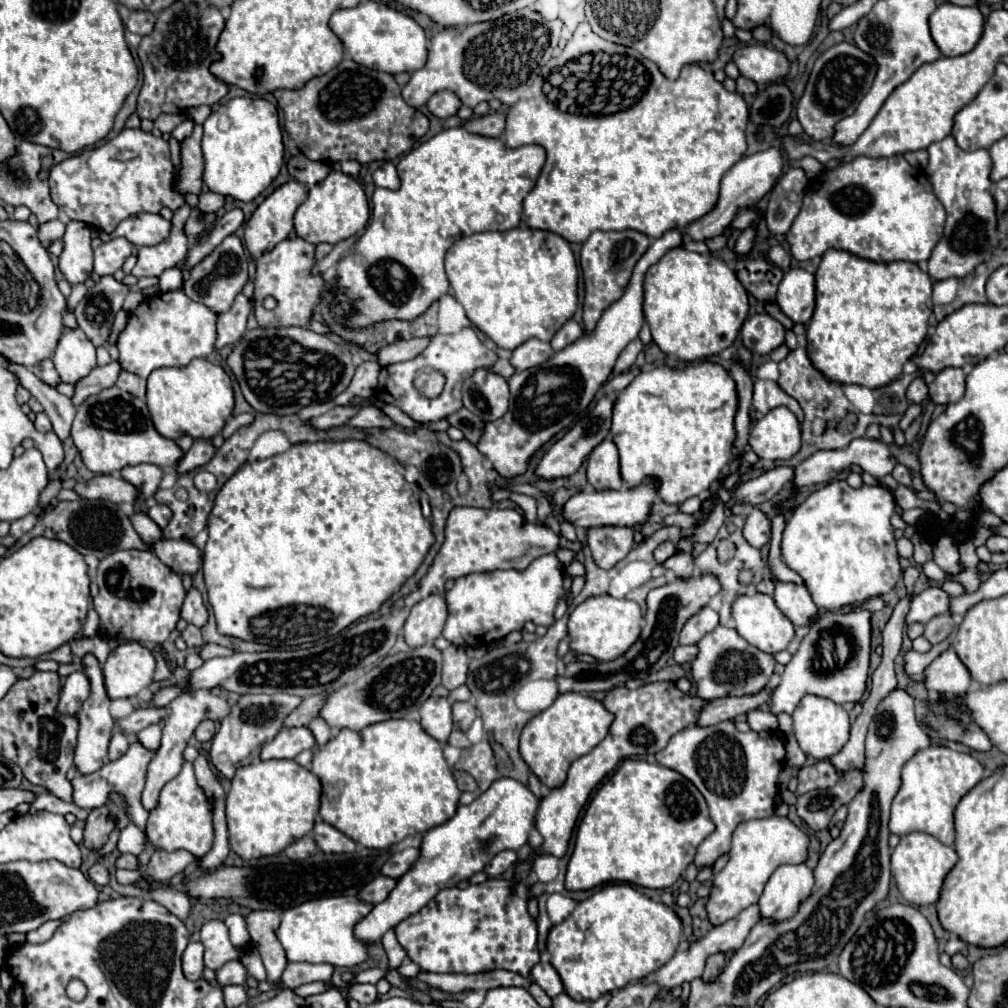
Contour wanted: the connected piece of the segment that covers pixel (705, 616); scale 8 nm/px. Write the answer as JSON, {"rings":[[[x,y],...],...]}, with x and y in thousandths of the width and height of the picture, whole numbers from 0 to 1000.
{"rings":[[[704,602],[694,604],[681,616],[679,624],[675,626],[675,640],[690,640],[710,620],[712,620],[712,608]]]}

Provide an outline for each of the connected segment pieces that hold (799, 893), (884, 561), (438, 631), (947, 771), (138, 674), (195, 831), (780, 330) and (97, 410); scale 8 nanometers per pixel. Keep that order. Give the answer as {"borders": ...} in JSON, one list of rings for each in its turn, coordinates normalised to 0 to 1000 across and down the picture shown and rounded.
{"borders":[[[[800,856],[772,860],[762,872],[752,894],[754,910],[766,912],[768,916],[786,912],[792,906],[794,896],[802,892],[806,878],[808,866],[800,860]]],[[[839,477],[817,481],[788,505],[776,531],[776,555],[798,574],[813,604],[853,600],[867,590],[871,592],[887,584],[895,572],[883,519],[887,505],[887,493],[875,481],[845,485]]],[[[427,590],[415,596],[401,618],[401,634],[407,642],[419,642],[438,630],[444,612],[440,590]]],[[[923,739],[921,743],[909,745],[895,763],[895,781],[885,795],[883,826],[897,830],[907,824],[917,824],[937,838],[946,838],[944,807],[950,795],[974,773],[974,765],[968,751],[937,739]]],[[[139,638],[115,642],[101,660],[103,682],[107,691],[121,693],[137,689],[143,682],[151,678],[153,664],[155,664],[153,652]]],[[[183,757],[177,771],[167,775],[159,785],[159,797],[155,803],[149,805],[147,818],[145,818],[147,834],[155,842],[175,844],[185,842],[194,850],[200,850],[208,844],[212,834],[212,820],[210,820],[210,797],[204,793],[202,785],[196,781],[192,771],[190,757]]],[[[762,311],[746,313],[736,322],[736,340],[748,352],[762,352],[778,340],[778,324]]],[[[109,384],[97,392],[87,394],[75,410],[71,422],[71,436],[77,443],[81,457],[93,469],[113,469],[123,465],[125,461],[151,459],[157,463],[175,463],[183,447],[175,441],[175,438],[161,434],[149,416],[147,404],[143,398],[137,398],[129,390]]]]}

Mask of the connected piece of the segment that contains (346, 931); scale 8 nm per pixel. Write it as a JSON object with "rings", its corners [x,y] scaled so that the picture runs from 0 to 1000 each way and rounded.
{"rings":[[[319,890],[304,894],[280,906],[280,916],[276,920],[276,932],[284,943],[286,953],[304,955],[327,955],[331,959],[351,959],[365,951],[365,938],[351,930],[351,920],[367,904],[369,896],[355,890]]]}

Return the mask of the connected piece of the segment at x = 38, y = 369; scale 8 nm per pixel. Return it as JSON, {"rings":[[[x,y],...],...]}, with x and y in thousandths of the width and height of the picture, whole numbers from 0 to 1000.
{"rings":[[[44,356],[44,358],[40,358],[38,362],[34,362],[32,368],[34,368],[34,372],[36,372],[40,378],[44,378],[46,382],[52,382],[52,384],[58,384],[58,382],[60,382],[60,372],[56,370],[56,364],[52,362],[50,356]]]}

